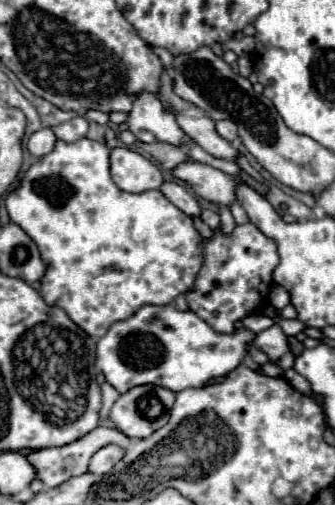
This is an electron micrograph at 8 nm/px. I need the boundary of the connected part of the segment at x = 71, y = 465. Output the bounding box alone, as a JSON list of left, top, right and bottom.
[27,426,131,488]

